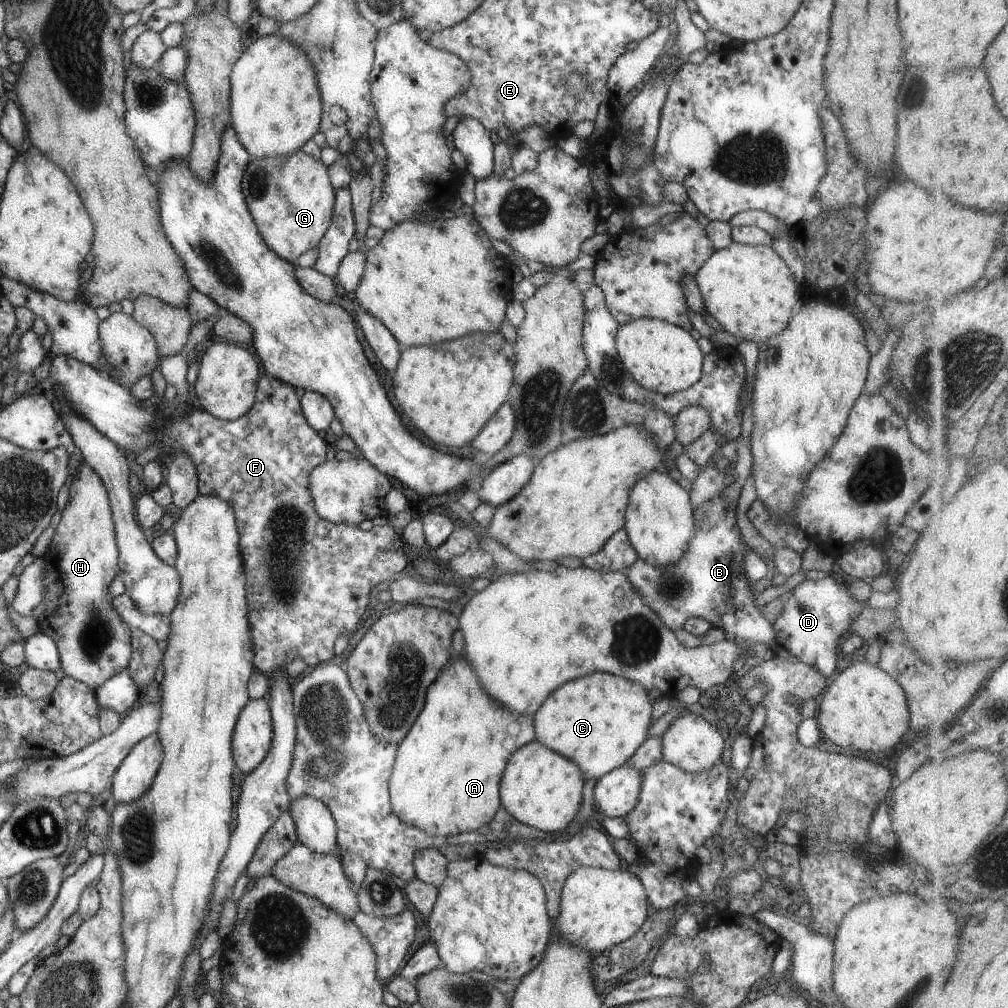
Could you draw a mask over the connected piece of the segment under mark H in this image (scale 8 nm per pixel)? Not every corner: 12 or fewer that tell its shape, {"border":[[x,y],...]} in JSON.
{"border":[[79,464],[45,562],[38,622],[66,676],[97,689],[131,628],[103,484]]}

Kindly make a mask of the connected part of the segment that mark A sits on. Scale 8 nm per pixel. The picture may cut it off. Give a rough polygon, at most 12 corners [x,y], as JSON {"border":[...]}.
{"border":[[442,668],[400,740],[392,811],[433,837],[487,824],[533,715]]}

